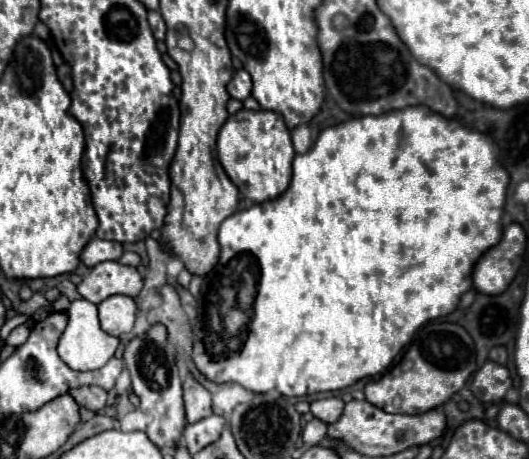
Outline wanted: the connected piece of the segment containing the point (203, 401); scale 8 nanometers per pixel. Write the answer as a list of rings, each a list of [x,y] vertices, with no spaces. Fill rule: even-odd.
[[[187,372],[183,380],[183,402],[187,422],[197,422],[211,414],[211,394],[209,390],[205,390],[203,384],[195,380],[191,372]]]

